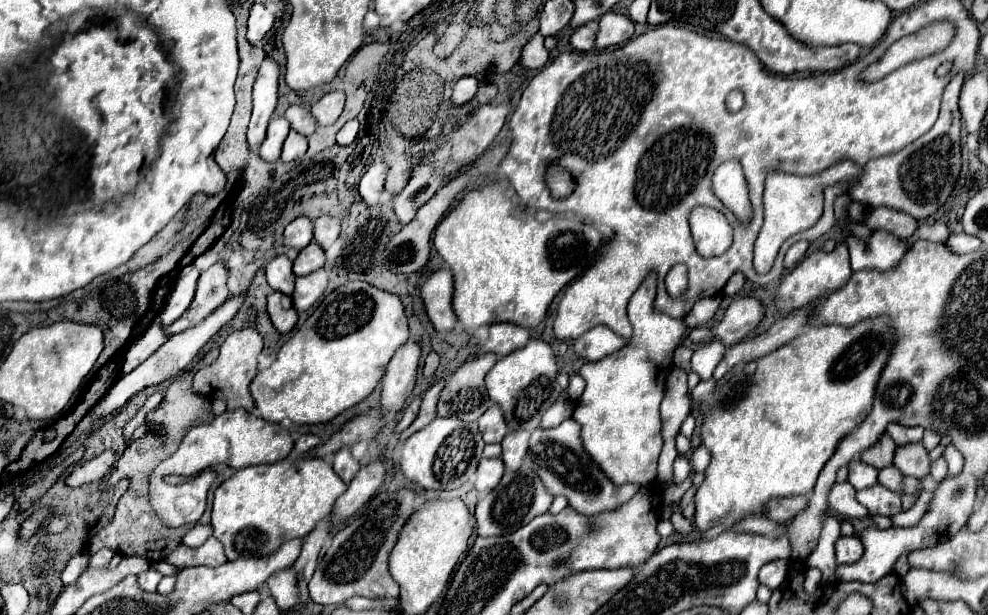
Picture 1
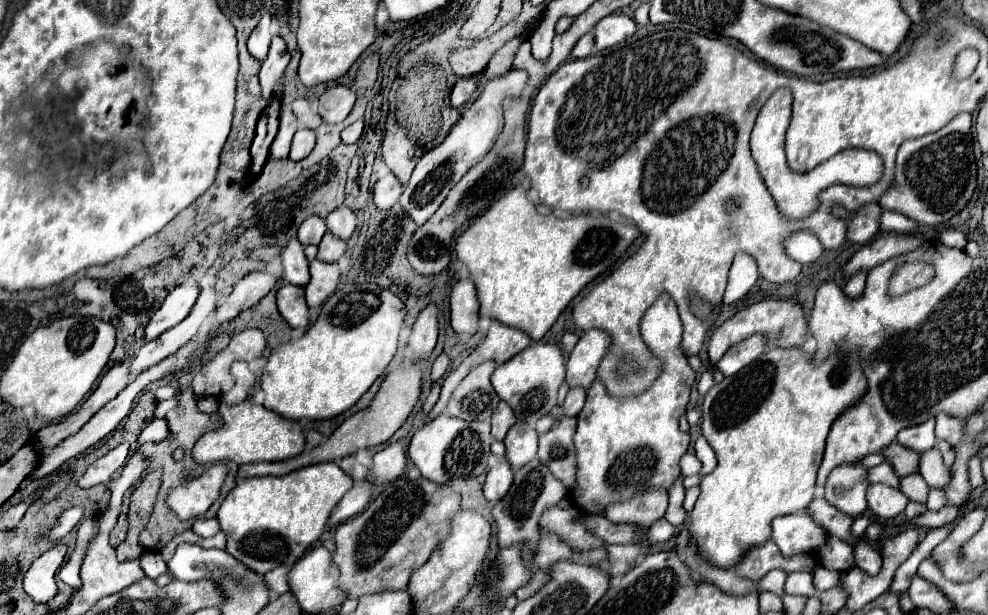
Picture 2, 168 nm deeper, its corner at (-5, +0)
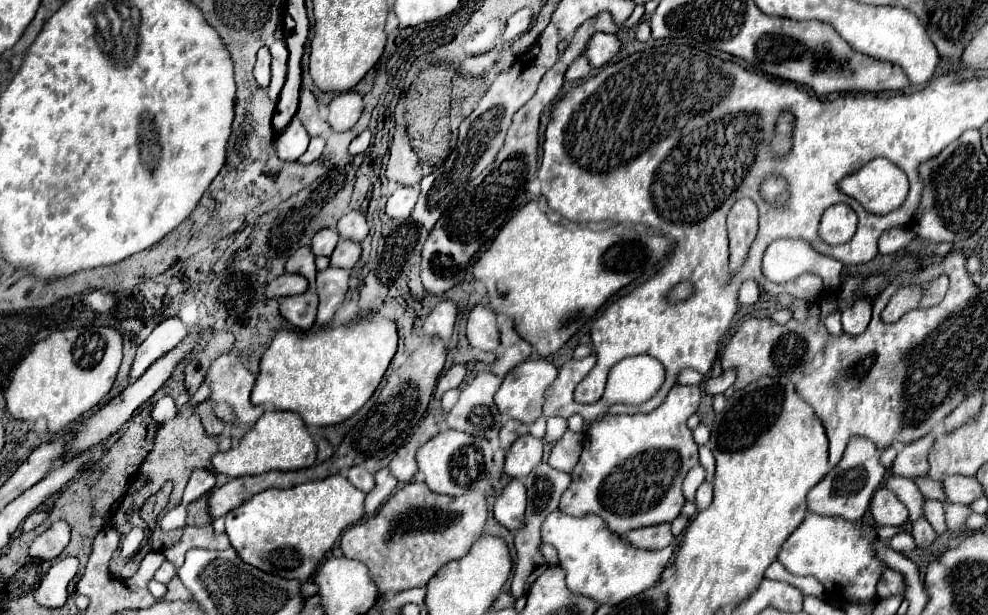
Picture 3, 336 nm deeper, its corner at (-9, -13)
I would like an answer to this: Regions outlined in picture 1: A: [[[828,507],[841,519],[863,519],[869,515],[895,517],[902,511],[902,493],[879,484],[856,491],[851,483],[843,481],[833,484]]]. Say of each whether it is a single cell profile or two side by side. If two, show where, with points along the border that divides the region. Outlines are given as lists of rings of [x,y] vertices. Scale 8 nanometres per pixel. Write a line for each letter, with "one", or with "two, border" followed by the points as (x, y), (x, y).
A: two, border (856, 491), (855, 498), (869, 514)

